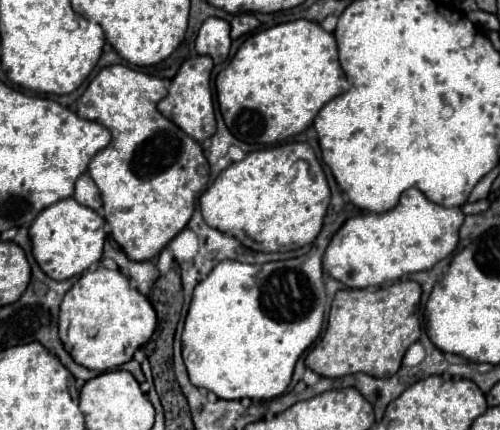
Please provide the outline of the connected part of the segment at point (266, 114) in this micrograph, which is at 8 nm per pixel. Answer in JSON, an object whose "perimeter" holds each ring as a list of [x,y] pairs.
{"perimeter":[[[306,19],[274,25],[270,29],[250,35],[242,43],[230,65],[216,77],[216,97],[226,127],[236,139],[250,145],[270,145],[276,141],[284,141],[292,135],[298,135],[300,131],[312,125],[318,111],[330,99],[346,93],[348,89],[350,83],[346,81],[346,75],[338,63],[334,35],[324,31],[318,23]]]}

